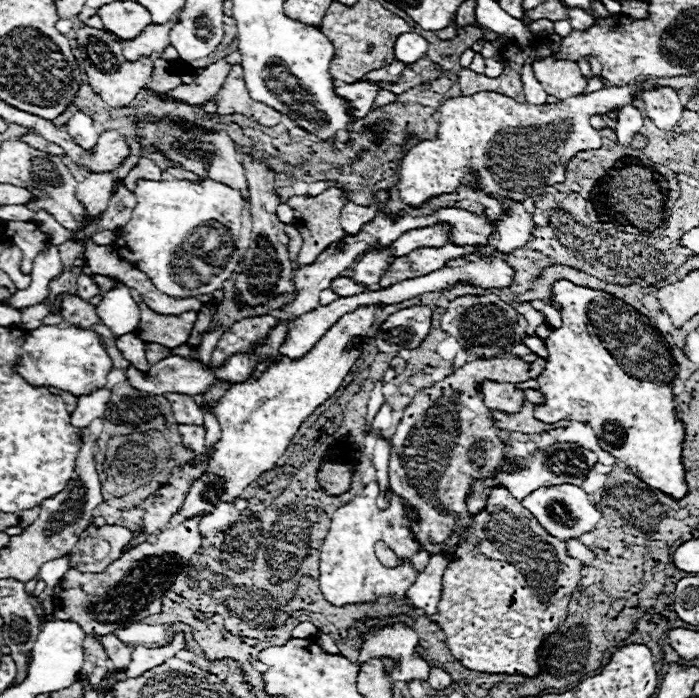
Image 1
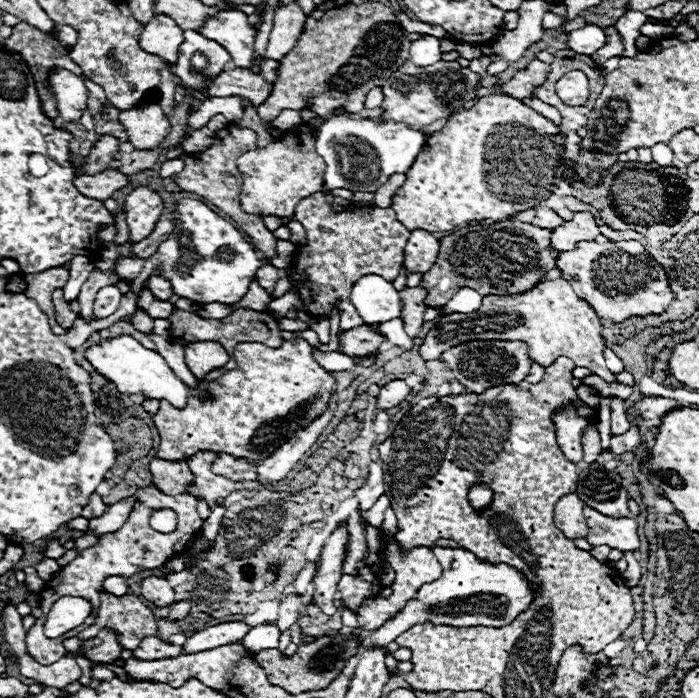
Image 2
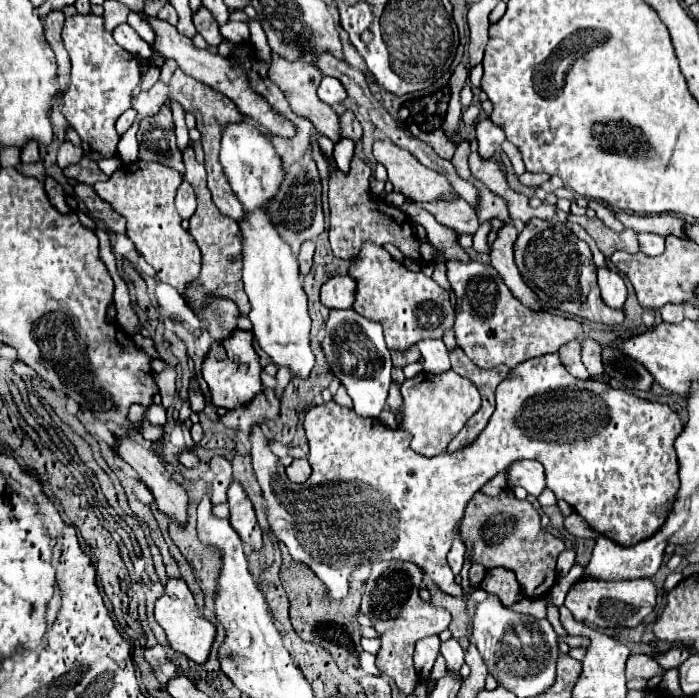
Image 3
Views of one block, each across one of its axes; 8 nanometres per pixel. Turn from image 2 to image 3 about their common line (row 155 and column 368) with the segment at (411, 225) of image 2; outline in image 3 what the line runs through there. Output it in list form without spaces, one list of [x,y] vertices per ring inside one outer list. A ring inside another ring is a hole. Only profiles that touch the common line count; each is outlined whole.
[[[546,354],[526,360],[510,370],[496,388],[496,410],[488,426],[472,446],[466,446],[456,454],[438,454],[432,458],[420,456],[410,450],[408,432],[390,430],[374,418],[360,418],[352,408],[336,406],[336,402],[318,404],[306,414],[306,438],[310,444],[312,466],[312,474],[306,482],[294,484],[288,480],[284,466],[268,448],[262,428],[254,428],[250,434],[250,454],[266,500],[268,528],[286,544],[296,562],[306,564],[318,576],[326,586],[326,598],[344,600],[350,592],[348,580],[352,572],[368,562],[372,554],[378,554],[378,562],[406,560],[420,566],[420,570],[428,574],[444,594],[464,600],[472,596],[477,586],[470,584],[464,590],[462,584],[456,584],[454,572],[446,562],[446,554],[452,546],[450,532],[458,528],[464,516],[464,506],[490,478],[516,460],[538,460],[544,466],[546,486],[556,498],[566,500],[600,536],[606,536],[620,546],[634,546],[662,526],[668,504],[680,488],[676,452],[672,446],[680,430],[682,422],[668,404],[638,398],[600,380],[570,380],[558,354]]]

